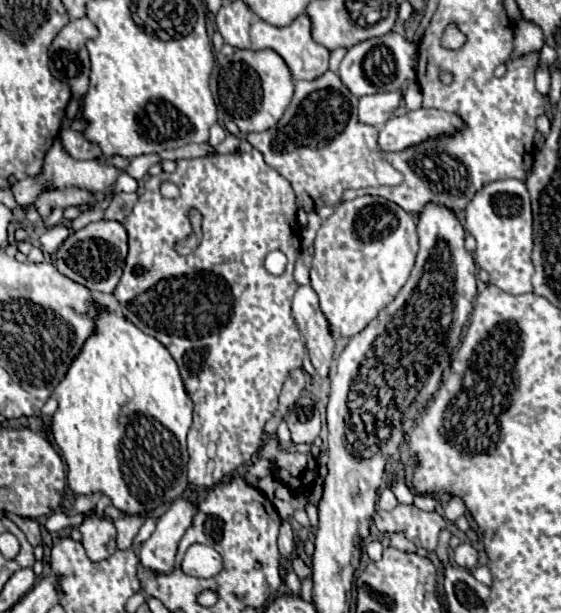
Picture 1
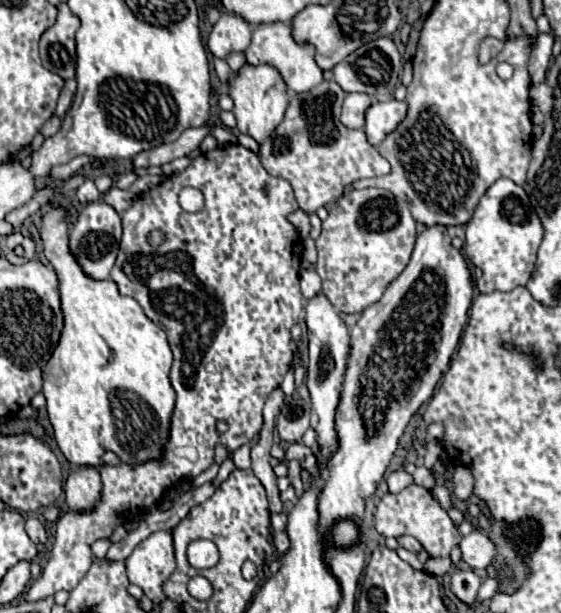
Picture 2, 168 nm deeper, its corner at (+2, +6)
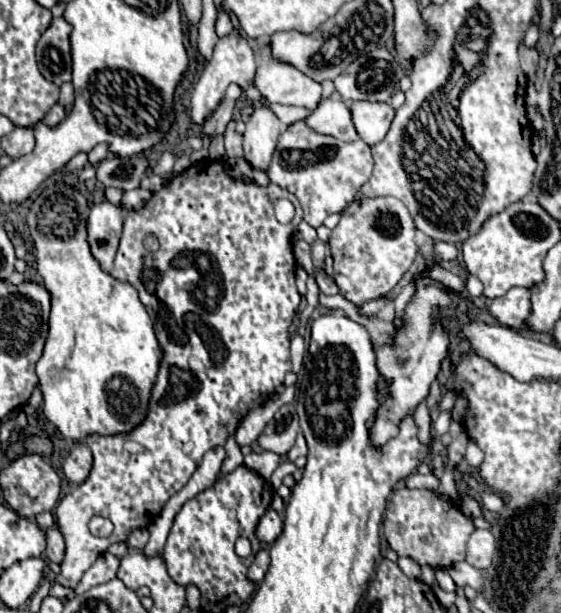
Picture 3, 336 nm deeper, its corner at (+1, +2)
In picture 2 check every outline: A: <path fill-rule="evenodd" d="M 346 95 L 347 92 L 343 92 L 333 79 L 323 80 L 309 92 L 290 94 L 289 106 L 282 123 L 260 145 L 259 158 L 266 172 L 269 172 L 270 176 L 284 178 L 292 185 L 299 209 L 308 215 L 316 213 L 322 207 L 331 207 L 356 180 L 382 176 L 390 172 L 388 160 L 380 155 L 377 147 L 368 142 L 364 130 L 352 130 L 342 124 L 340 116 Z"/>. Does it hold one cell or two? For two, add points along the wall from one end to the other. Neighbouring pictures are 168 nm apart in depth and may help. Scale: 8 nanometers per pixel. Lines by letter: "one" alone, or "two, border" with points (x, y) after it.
A: one

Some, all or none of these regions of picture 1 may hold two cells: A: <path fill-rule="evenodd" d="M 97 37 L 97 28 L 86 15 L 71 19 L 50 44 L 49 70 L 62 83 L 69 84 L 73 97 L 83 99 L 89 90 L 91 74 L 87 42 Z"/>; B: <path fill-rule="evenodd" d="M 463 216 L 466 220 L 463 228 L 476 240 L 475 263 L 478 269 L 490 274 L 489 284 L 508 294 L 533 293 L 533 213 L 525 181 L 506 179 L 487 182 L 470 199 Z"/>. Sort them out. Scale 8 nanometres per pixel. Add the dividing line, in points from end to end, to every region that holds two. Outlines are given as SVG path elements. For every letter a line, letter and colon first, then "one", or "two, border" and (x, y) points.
A: one
B: one

